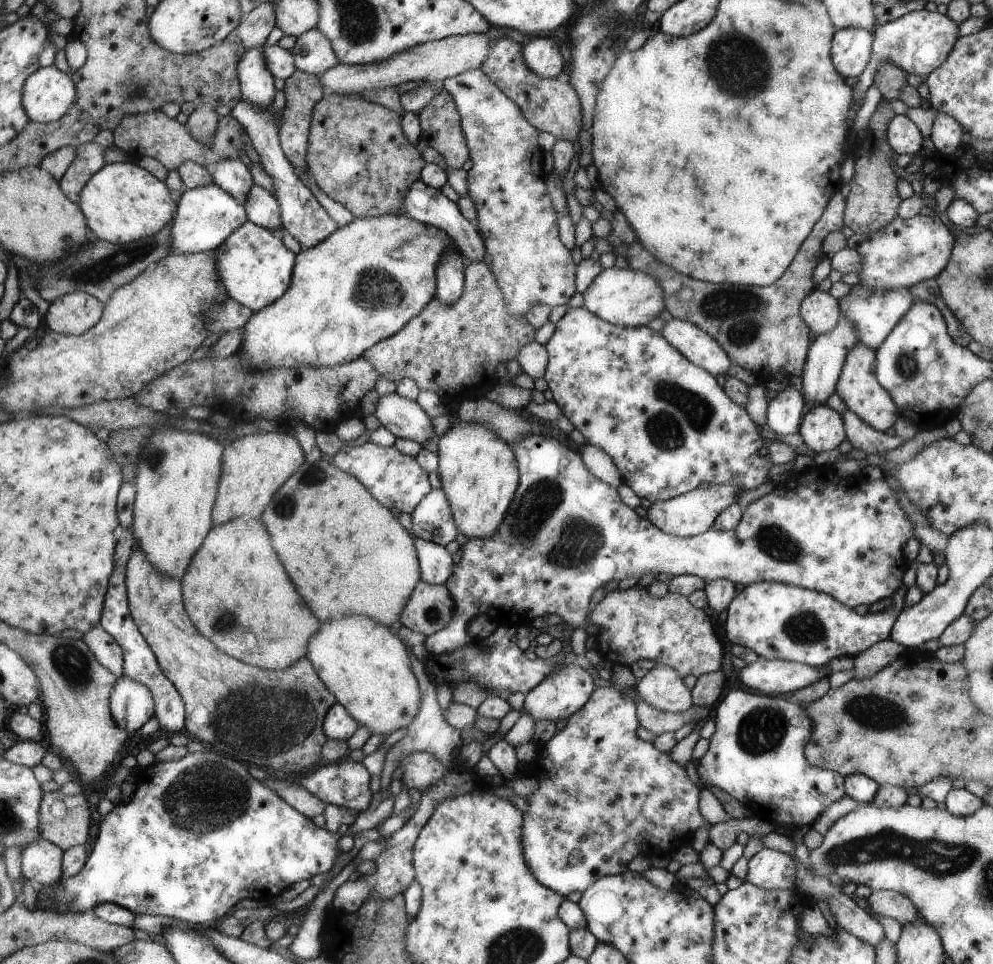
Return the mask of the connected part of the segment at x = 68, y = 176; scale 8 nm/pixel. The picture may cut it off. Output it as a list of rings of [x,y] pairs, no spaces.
[[[94,141],[76,149],[75,160],[65,172],[60,186],[72,202],[79,203],[79,196],[101,168],[105,167],[105,150]]]

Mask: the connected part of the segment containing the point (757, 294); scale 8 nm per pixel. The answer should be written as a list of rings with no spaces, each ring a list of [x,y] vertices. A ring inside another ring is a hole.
[[[835,192],[824,213],[813,224],[808,239],[801,244],[795,259],[789,264],[787,271],[775,280],[775,283],[765,287],[731,286],[731,284],[709,284],[693,280],[675,272],[673,268],[655,260],[649,252],[637,242],[633,230],[625,216],[618,209],[607,214],[610,231],[604,238],[611,246],[611,253],[615,256],[621,254],[627,260],[628,269],[639,270],[649,274],[664,292],[664,309],[671,317],[688,321],[707,333],[709,337],[724,349],[729,357],[730,364],[751,372],[755,376],[757,385],[764,385],[773,379],[776,372],[785,376],[801,376],[805,360],[807,359],[807,346],[809,346],[809,331],[805,322],[799,318],[799,304],[815,289],[812,282],[812,273],[815,266],[824,258],[821,248],[824,240],[833,231],[841,231],[844,227],[844,209],[847,199],[841,192]],[[681,287],[691,289],[691,298],[679,300],[677,292]]]

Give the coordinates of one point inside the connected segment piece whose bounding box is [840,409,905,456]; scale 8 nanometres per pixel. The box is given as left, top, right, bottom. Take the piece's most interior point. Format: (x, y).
(860, 435)

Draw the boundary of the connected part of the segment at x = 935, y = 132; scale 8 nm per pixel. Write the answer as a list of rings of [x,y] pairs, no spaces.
[[[938,112],[929,137],[937,153],[951,155],[962,144],[962,134],[962,127],[951,116]]]

